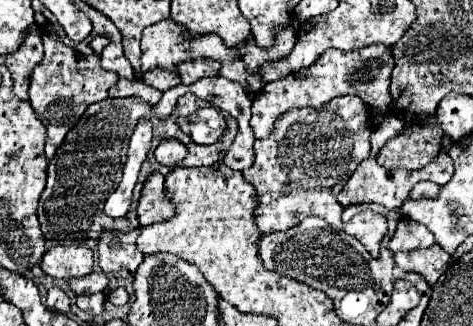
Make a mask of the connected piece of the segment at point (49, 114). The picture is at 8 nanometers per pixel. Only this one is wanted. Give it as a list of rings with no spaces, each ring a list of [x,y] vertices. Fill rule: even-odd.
[[[44,34],[44,60],[34,68],[30,78],[30,104],[34,112],[40,116],[40,120],[48,126],[48,138],[46,138],[46,158],[52,160],[58,146],[62,144],[68,130],[72,130],[72,124],[84,114],[84,110],[100,102],[108,96],[108,88],[116,84],[118,76],[114,72],[108,72],[100,68],[98,54],[84,56],[76,52],[74,48],[68,48],[56,34]]]

